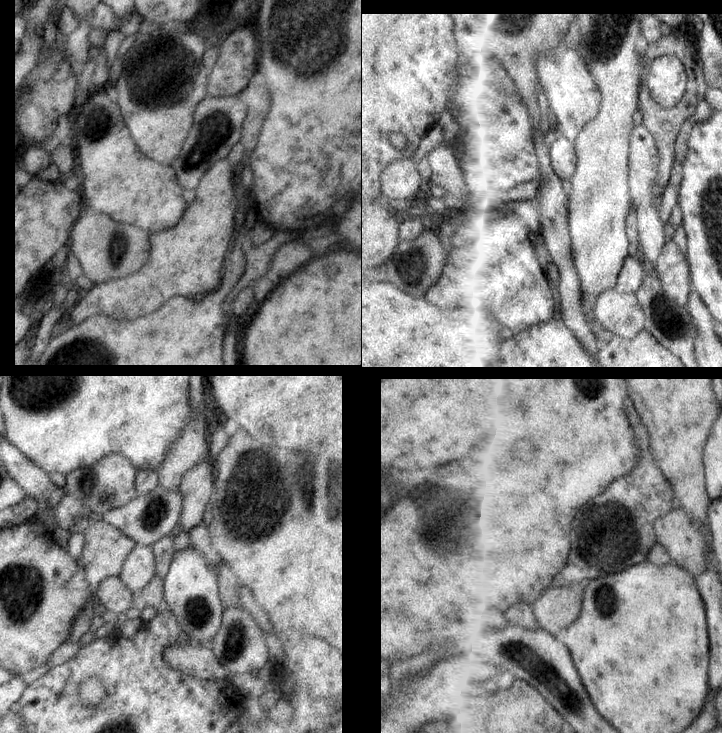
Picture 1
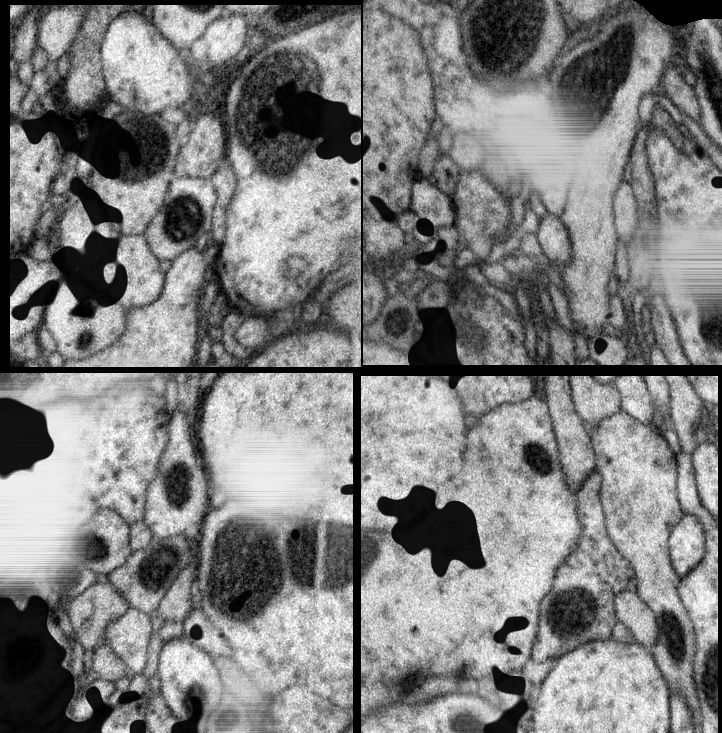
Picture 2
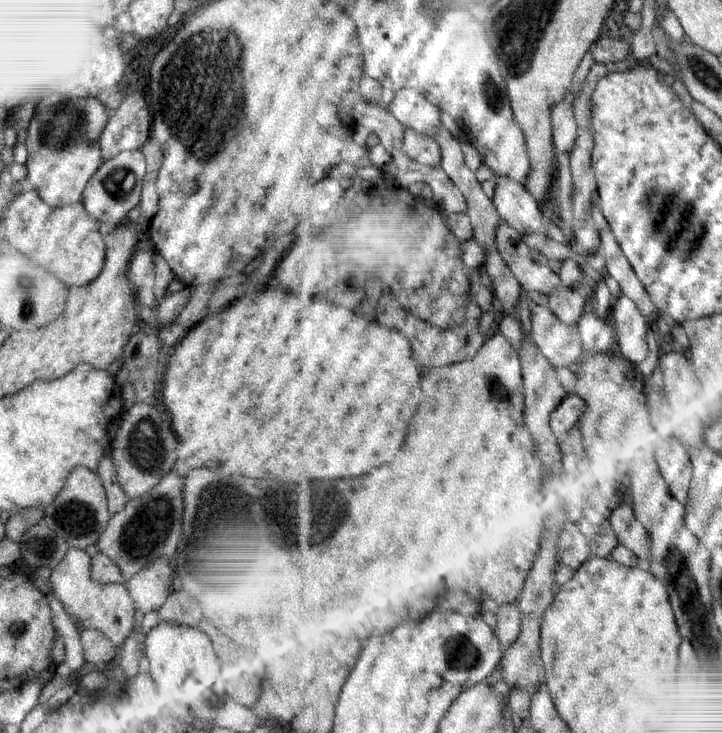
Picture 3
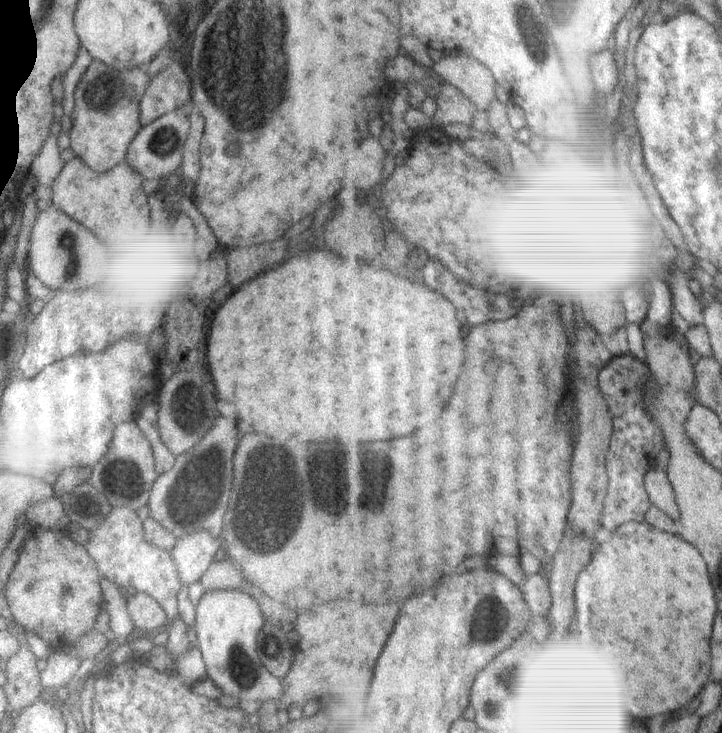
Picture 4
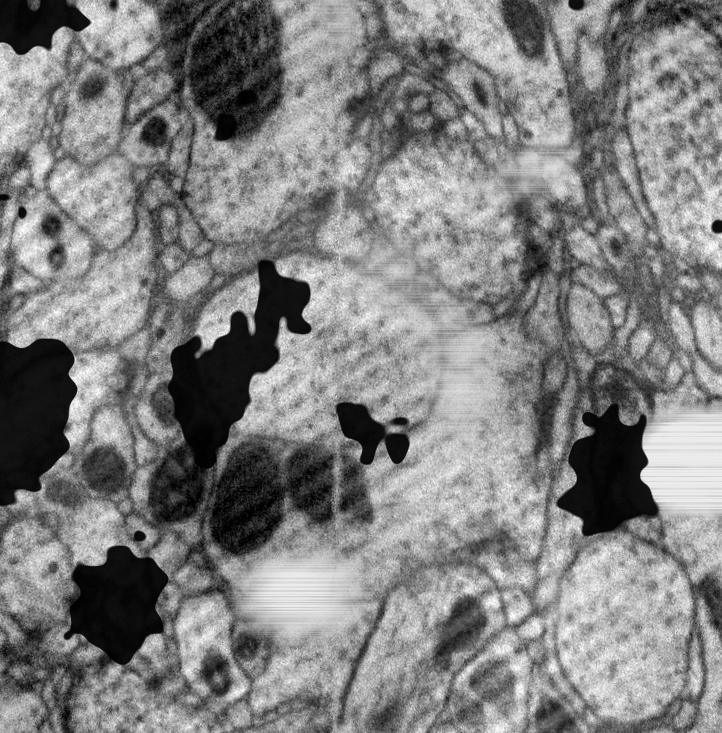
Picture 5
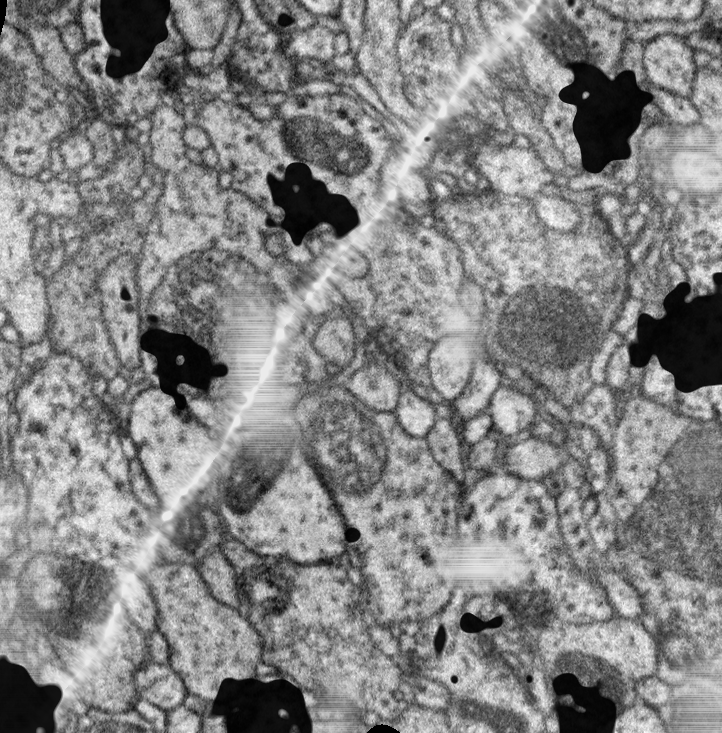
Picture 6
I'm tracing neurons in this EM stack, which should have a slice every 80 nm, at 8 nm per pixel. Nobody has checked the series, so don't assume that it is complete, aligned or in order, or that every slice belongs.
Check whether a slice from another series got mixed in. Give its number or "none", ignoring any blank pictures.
6

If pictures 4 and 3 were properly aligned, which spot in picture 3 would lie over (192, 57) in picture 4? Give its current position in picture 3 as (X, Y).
(147, 95)

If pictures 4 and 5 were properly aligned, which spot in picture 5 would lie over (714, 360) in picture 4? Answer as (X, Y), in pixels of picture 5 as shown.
(701, 369)

